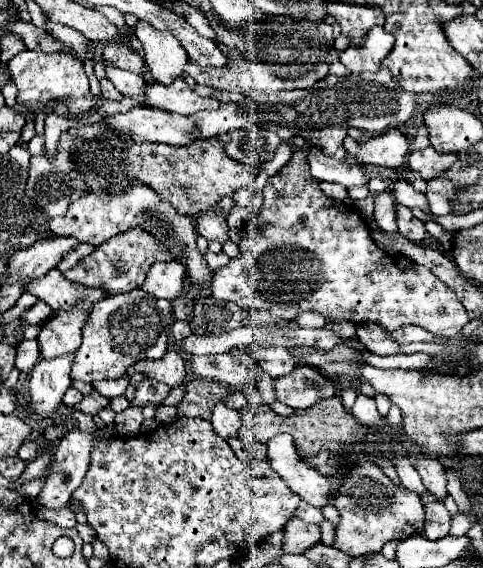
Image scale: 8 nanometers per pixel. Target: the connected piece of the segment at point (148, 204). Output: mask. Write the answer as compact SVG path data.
M143 184L131 186L125 194L99 192L99 194L81 196L79 200L75 200L75 204L71 204L71 208L67 210L65 216L51 220L49 226L57 236L73 236L79 242L89 242L93 246L103 244L105 240L109 240L111 236L117 236L119 232L127 232L129 228L141 226L141 228L149 230L153 236L157 236L161 242L167 244L167 248L171 250L175 260L187 268L191 284L197 284L197 282L203 282L209 278L209 266L205 264L203 256L197 252L197 246L195 246L197 234L193 230L191 218L179 216L171 208L171 204L159 200L155 196L155 192Z

